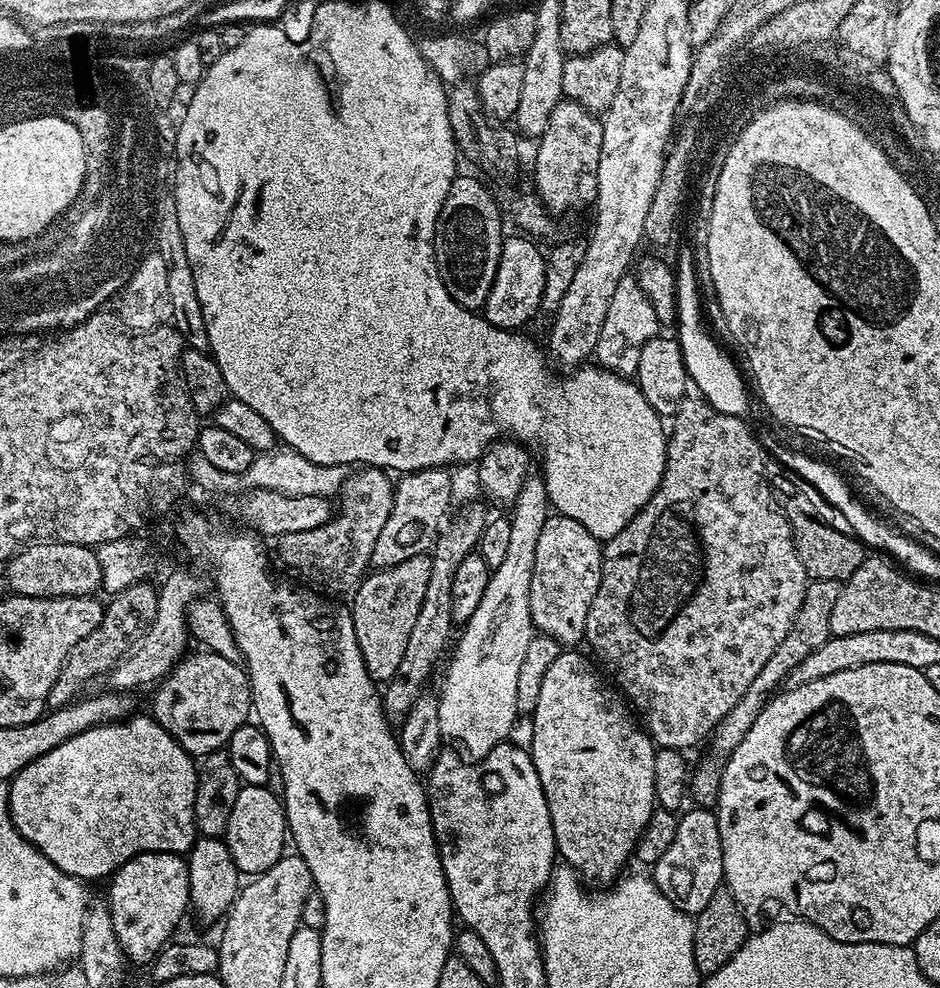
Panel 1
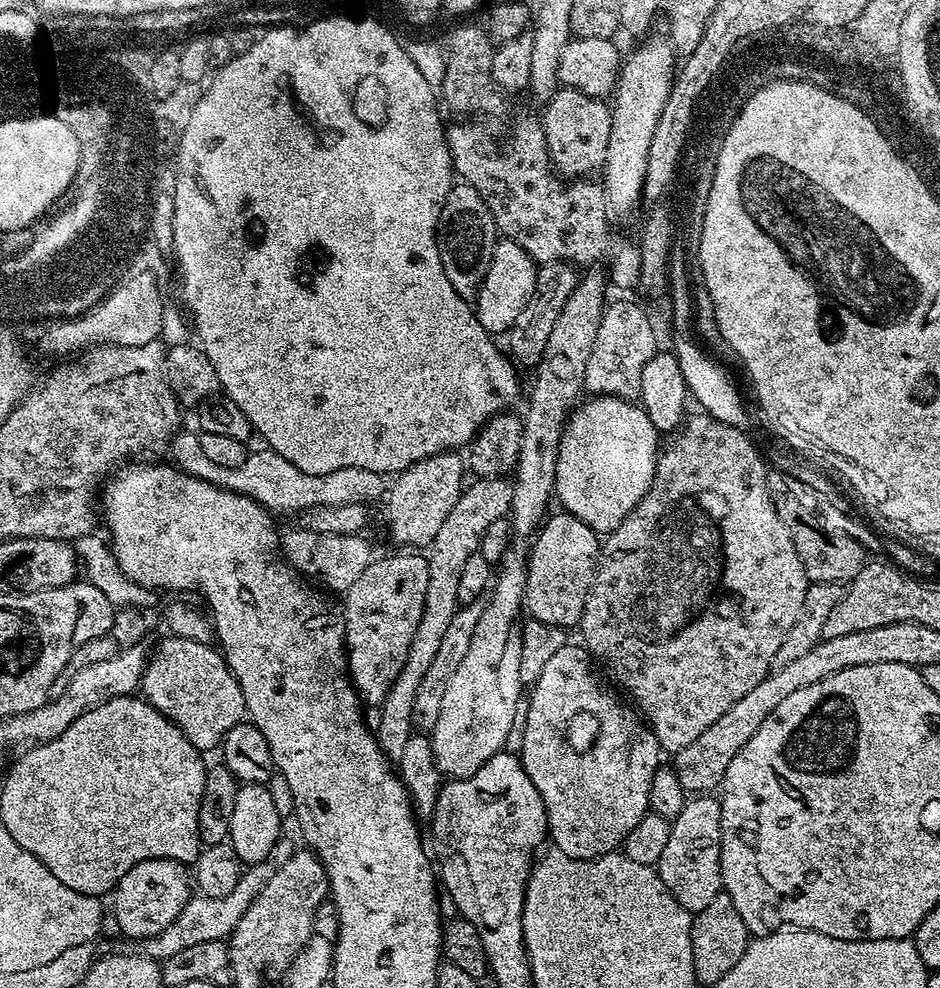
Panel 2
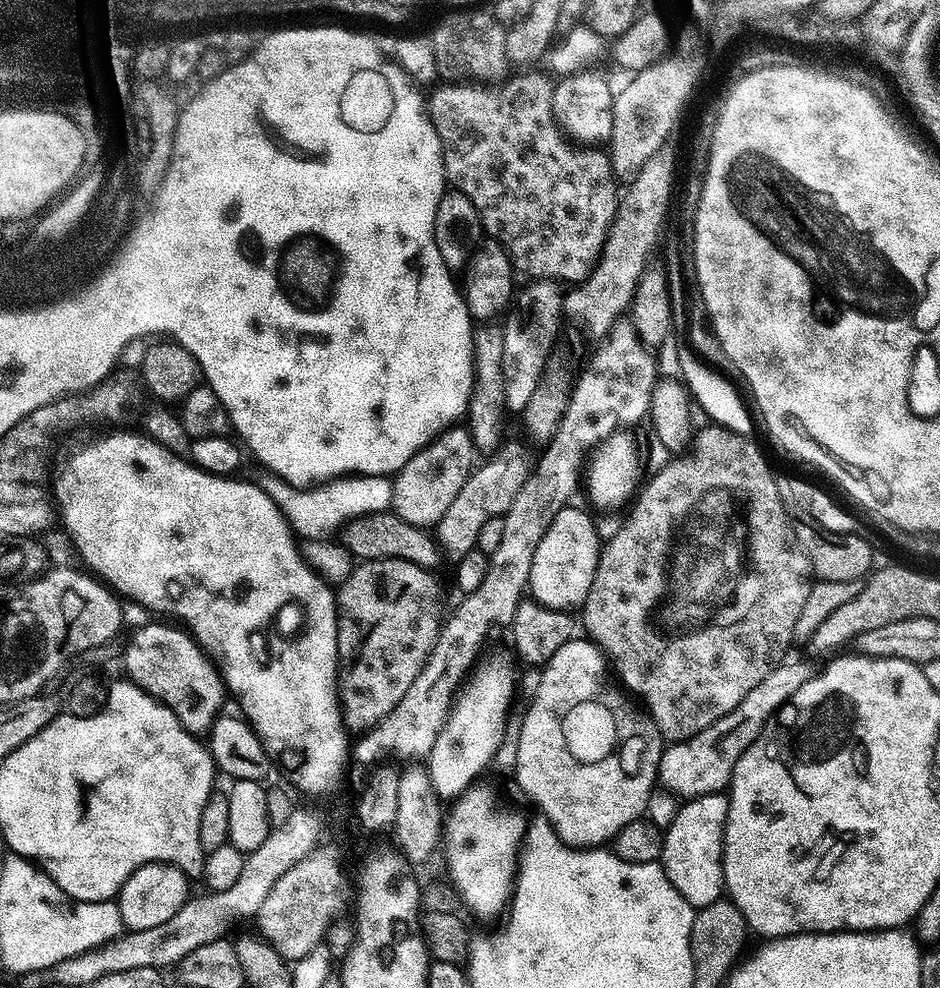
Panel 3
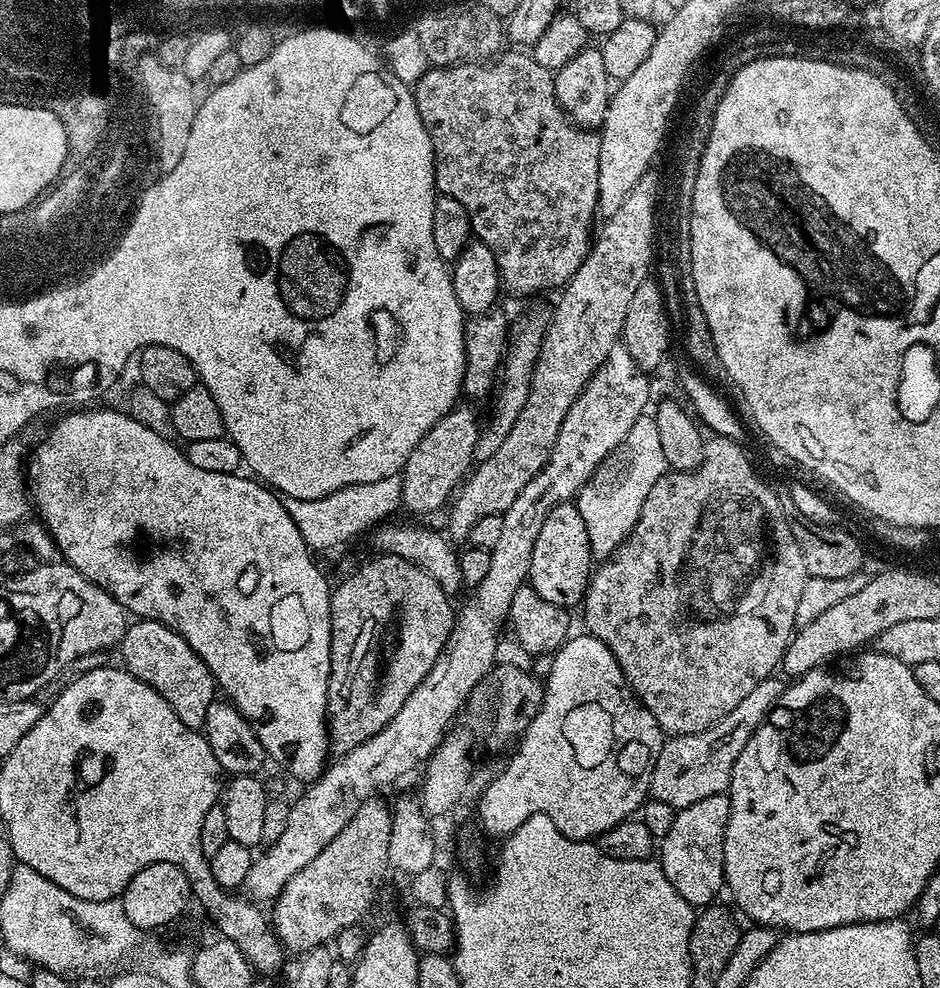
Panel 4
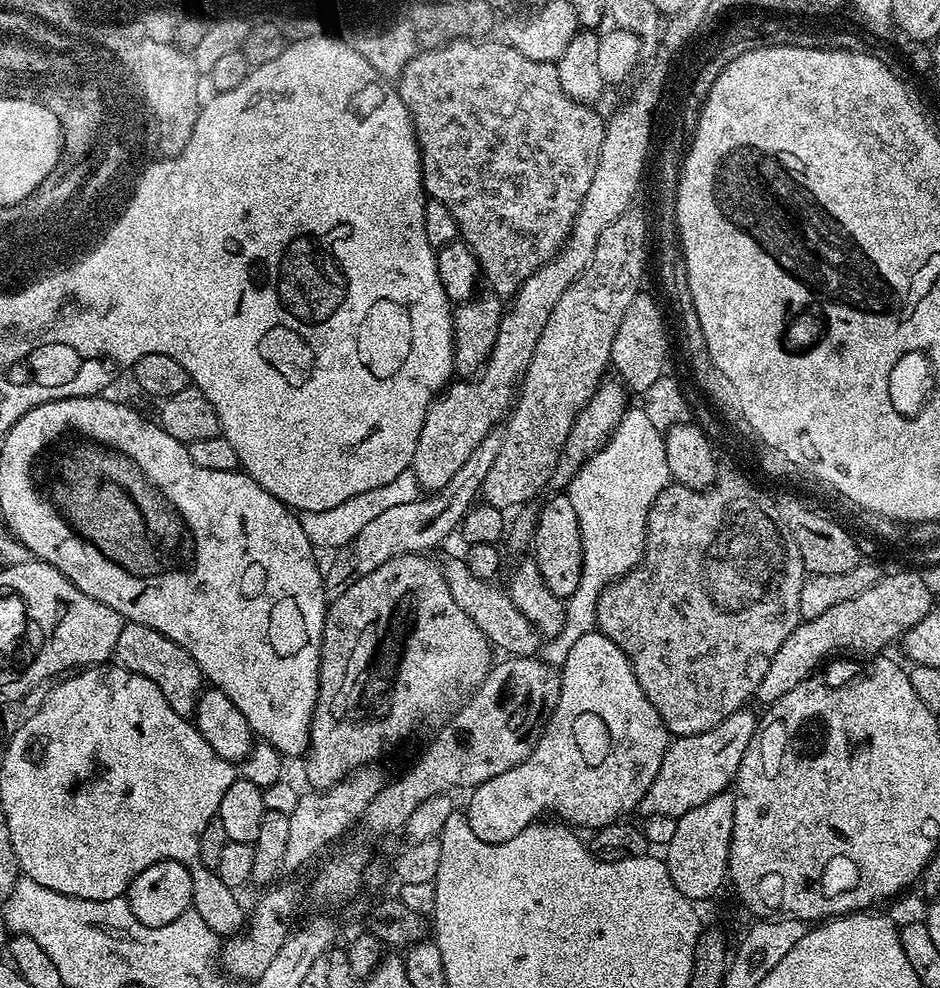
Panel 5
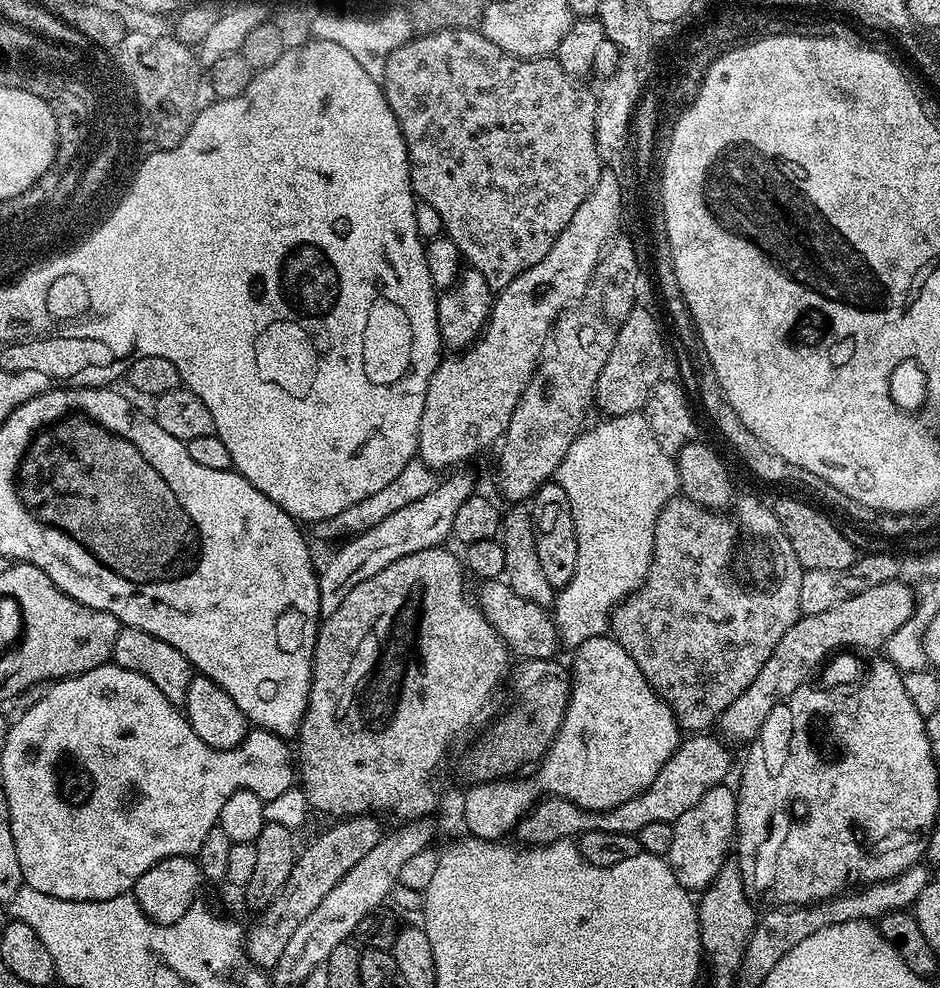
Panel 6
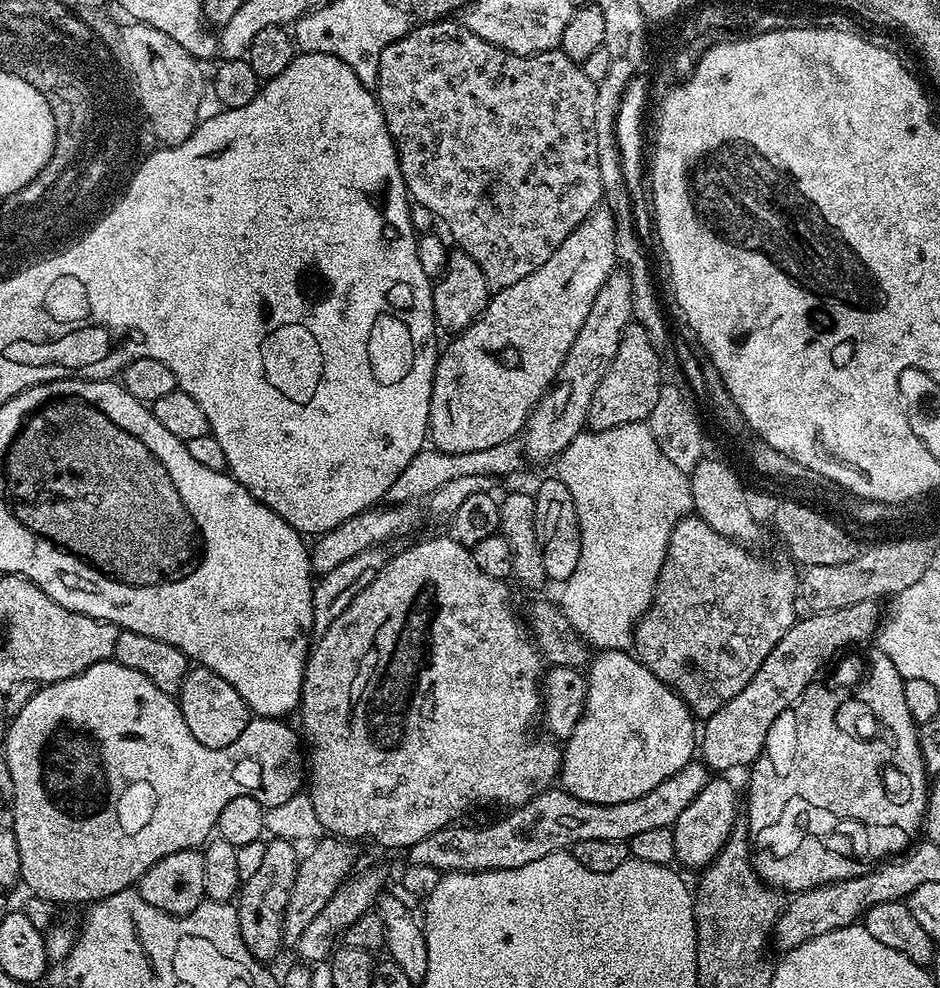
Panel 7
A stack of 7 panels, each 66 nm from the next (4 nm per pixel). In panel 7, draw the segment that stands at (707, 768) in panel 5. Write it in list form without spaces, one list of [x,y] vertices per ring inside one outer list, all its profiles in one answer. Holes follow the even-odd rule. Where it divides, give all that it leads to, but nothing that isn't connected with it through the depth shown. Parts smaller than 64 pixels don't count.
[[[702,762],[687,764],[682,770],[666,782],[658,782],[650,794],[642,794],[642,798],[630,798],[630,802],[614,802],[613,804],[595,804],[586,802],[582,798],[574,798],[574,794],[565,792],[559,786],[547,788],[542,794],[530,798],[521,808],[511,809],[501,820],[496,820],[493,824],[488,824],[485,828],[456,828],[460,826],[449,826],[442,830],[434,830],[422,842],[414,842],[406,849],[409,865],[430,866],[437,872],[443,874],[457,870],[506,870],[507,868],[517,868],[526,866],[526,862],[538,862],[538,858],[546,858],[546,854],[563,852],[571,849],[573,844],[578,842],[590,842],[590,838],[614,838],[615,840],[629,840],[634,838],[634,834],[645,832],[645,830],[655,830],[657,826],[667,828],[676,823],[678,814],[702,794],[702,790],[707,786],[710,779],[710,769]]]

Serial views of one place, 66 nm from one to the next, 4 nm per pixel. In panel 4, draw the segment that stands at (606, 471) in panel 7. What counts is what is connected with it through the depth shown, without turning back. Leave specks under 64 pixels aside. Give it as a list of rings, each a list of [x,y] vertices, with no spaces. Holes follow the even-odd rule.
[[[645,414],[636,419],[622,445],[623,452],[624,465],[617,470],[616,476],[585,484],[574,501],[582,514],[582,522],[586,522],[593,557],[600,562],[607,560],[613,550],[632,533],[632,527],[638,522],[642,502],[646,500],[646,494],[650,494],[650,486],[654,486],[654,482],[658,482],[658,478],[665,474],[666,465],[655,415]]]

